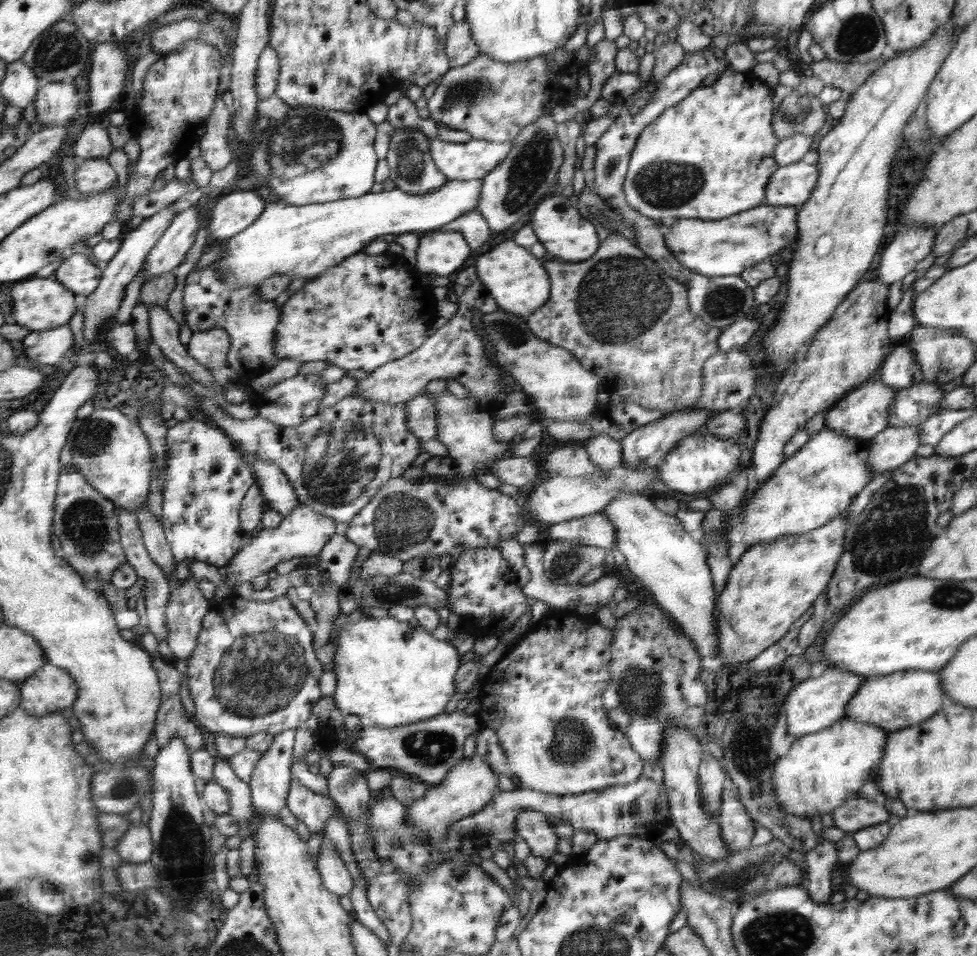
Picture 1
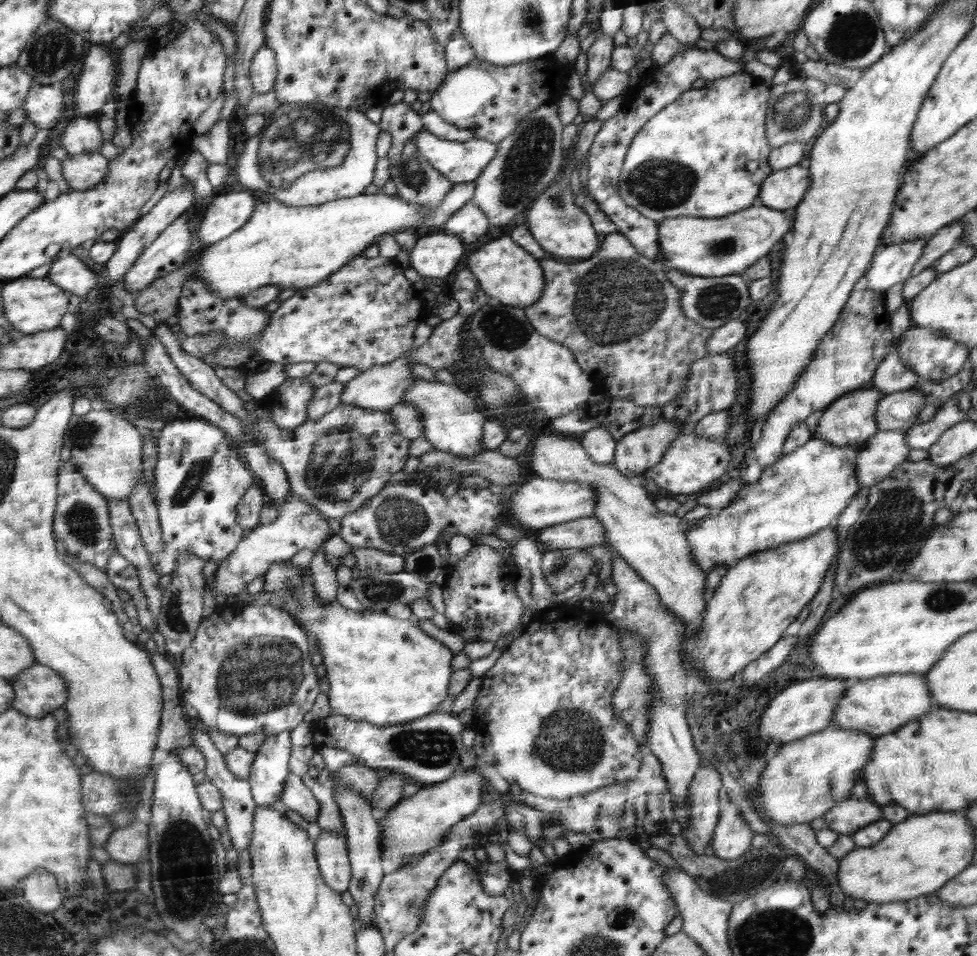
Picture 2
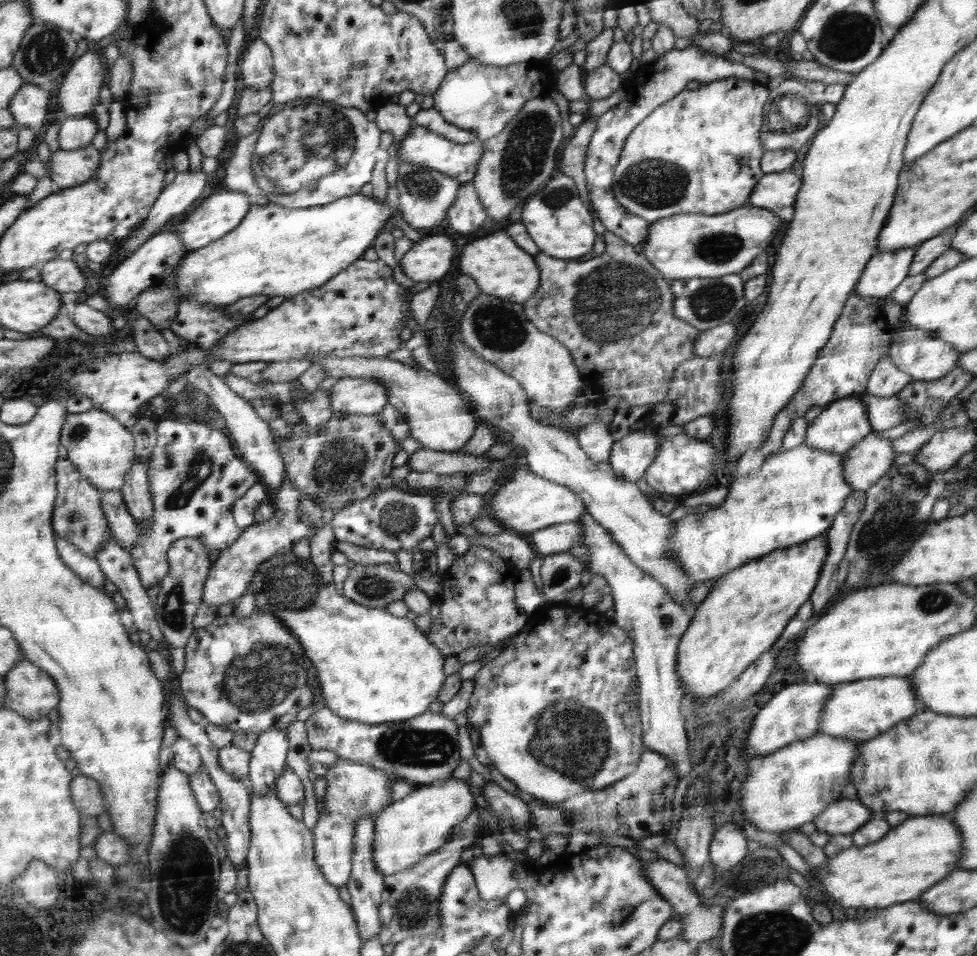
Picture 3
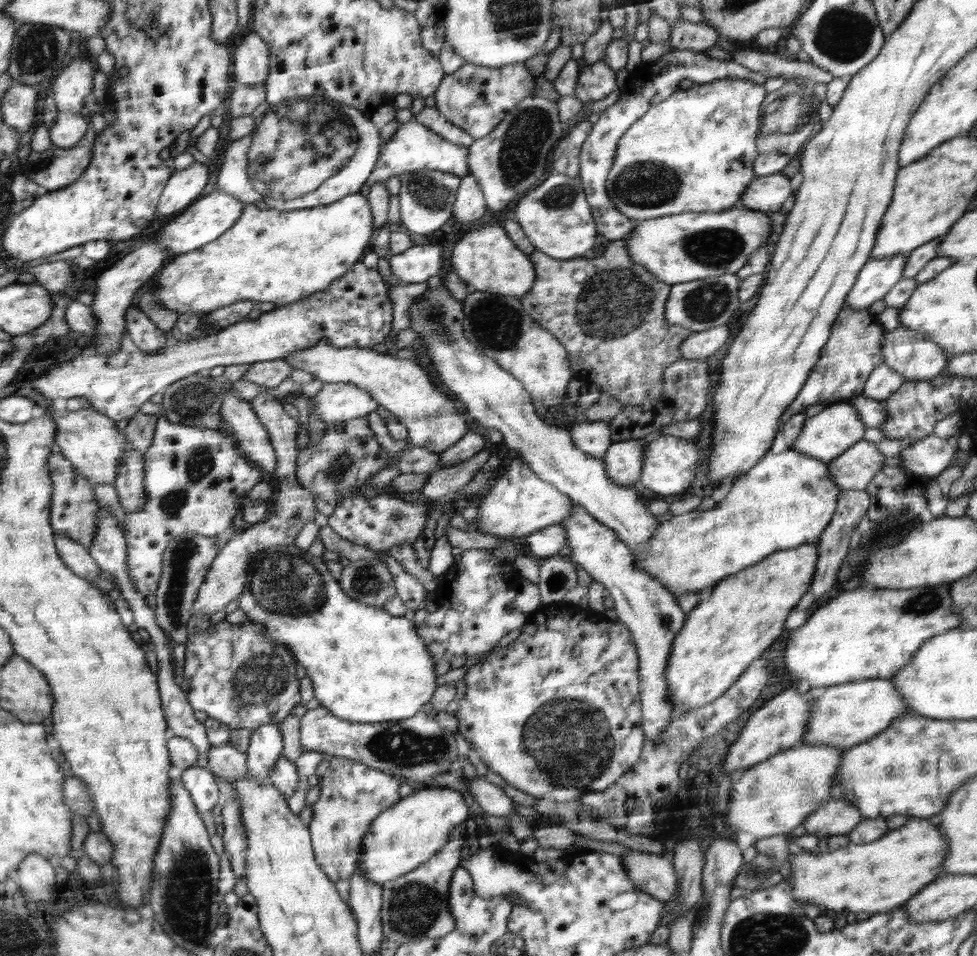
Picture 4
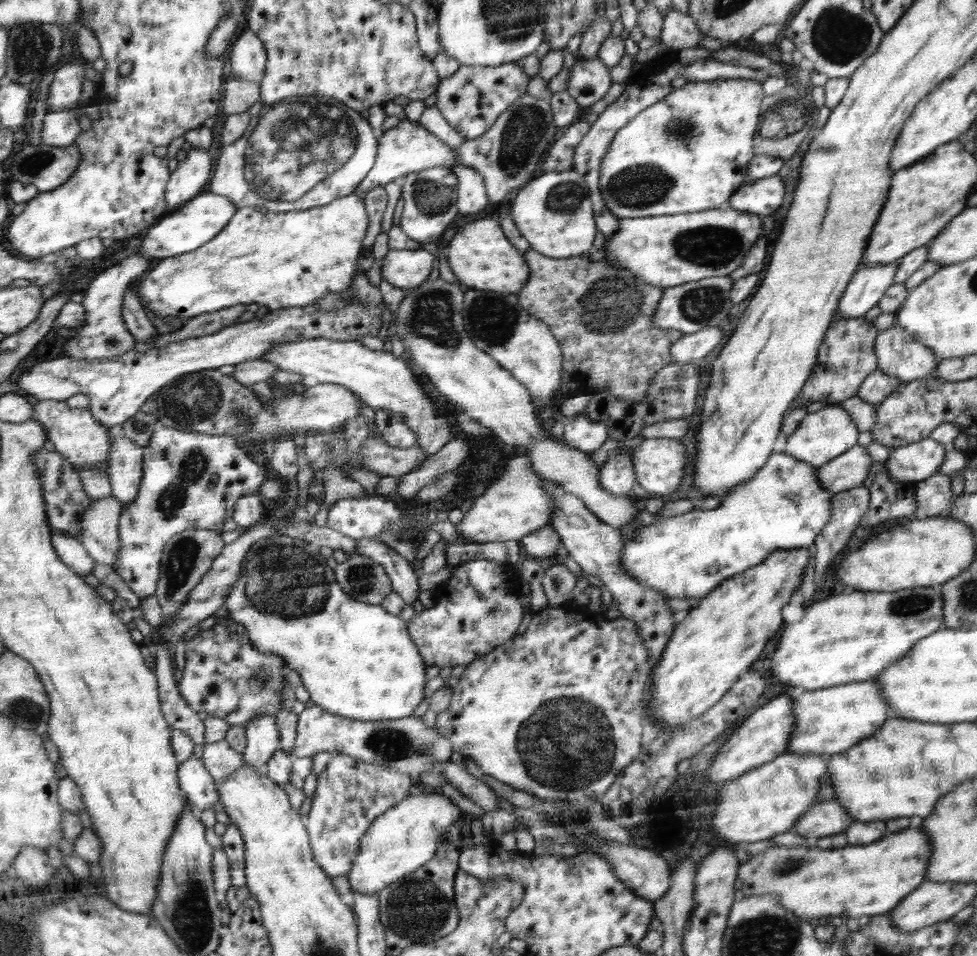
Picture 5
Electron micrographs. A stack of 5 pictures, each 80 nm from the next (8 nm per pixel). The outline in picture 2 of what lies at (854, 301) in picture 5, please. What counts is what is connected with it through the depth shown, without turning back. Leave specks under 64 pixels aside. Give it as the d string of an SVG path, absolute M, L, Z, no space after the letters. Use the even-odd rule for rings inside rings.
M927 237L897 242L896 244L885 245L875 253L870 266L866 272L866 288L868 290L879 290L886 292L892 286L904 283L912 274L913 266L919 261L920 255L926 246Z

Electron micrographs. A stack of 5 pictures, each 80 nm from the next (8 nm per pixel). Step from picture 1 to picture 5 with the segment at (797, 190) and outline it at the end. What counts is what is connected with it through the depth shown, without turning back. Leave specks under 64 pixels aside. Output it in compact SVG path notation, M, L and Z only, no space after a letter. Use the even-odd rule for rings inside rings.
M774 174L744 182L724 207L765 217L780 208L784 202L784 194L784 183L778 175Z

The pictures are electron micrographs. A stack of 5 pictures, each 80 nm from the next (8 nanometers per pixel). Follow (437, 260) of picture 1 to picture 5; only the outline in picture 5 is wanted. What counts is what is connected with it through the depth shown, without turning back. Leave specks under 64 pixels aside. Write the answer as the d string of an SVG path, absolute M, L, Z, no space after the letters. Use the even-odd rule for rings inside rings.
M423 247L414 250L388 249L382 260L382 280L401 289L418 287L429 279L435 258Z

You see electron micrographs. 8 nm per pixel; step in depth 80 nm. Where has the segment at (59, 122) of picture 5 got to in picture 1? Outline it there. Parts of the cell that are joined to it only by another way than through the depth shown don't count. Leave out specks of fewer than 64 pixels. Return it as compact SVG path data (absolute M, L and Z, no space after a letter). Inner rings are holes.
M95 123L84 126L82 134L78 134L72 142L73 156L78 161L91 158L107 159L113 150L108 131L104 126Z

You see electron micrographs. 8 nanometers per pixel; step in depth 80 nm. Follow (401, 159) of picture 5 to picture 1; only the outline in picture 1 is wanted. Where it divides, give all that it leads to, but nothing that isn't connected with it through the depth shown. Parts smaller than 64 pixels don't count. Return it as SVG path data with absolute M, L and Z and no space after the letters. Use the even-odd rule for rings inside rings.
M430 139L430 151L436 168L447 180L472 180L487 176L500 166L514 149L512 142L471 139L464 144Z

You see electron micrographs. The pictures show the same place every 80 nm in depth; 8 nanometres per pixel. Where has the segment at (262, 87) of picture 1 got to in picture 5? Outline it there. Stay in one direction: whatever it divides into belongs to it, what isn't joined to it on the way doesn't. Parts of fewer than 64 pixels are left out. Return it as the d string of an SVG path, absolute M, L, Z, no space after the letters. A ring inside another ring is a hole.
M249 30L233 39L230 49L226 52L230 72L240 80L258 82L266 72L267 54L264 42L258 35Z

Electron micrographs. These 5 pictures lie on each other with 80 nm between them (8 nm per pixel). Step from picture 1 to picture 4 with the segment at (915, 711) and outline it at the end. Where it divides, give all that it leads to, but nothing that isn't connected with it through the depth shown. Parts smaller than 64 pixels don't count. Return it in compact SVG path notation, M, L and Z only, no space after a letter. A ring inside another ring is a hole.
M872 678L827 686L811 706L801 744L825 744L848 750L882 732L898 717L906 716L907 704L891 678Z

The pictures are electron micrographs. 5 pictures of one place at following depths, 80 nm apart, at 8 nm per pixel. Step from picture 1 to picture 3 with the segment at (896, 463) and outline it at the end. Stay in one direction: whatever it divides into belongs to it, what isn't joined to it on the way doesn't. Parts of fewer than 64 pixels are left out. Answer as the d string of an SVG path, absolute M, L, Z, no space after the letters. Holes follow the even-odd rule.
M874 433L866 435L858 441L843 458L844 480L850 485L852 491L868 491L878 479L885 477L887 470L894 465L894 456L898 454L892 448L893 440L877 437Z

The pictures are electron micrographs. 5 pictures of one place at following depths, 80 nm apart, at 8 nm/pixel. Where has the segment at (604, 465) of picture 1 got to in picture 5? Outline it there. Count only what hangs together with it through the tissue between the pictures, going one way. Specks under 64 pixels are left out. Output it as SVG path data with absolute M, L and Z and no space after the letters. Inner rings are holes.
M580 414L565 422L563 437L568 445L590 454L604 444L609 434L603 422L594 422Z

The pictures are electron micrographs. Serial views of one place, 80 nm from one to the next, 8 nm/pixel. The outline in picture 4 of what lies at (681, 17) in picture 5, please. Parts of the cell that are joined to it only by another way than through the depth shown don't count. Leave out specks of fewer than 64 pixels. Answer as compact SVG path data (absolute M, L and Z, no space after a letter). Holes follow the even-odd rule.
M683 18L670 30L670 45L678 50L705 51L716 47L720 39L709 25L693 24Z

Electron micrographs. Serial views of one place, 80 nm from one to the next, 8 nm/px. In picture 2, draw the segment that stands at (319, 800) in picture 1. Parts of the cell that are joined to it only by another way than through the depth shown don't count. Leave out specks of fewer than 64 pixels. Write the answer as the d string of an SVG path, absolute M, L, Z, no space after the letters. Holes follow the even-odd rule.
M290 773L286 778L279 803L284 809L300 813L307 822L315 821L319 804L312 791L303 783L301 776Z

